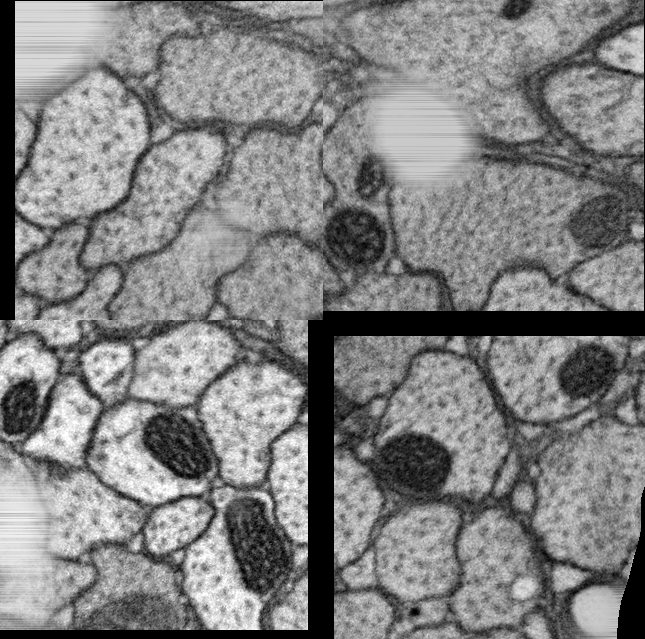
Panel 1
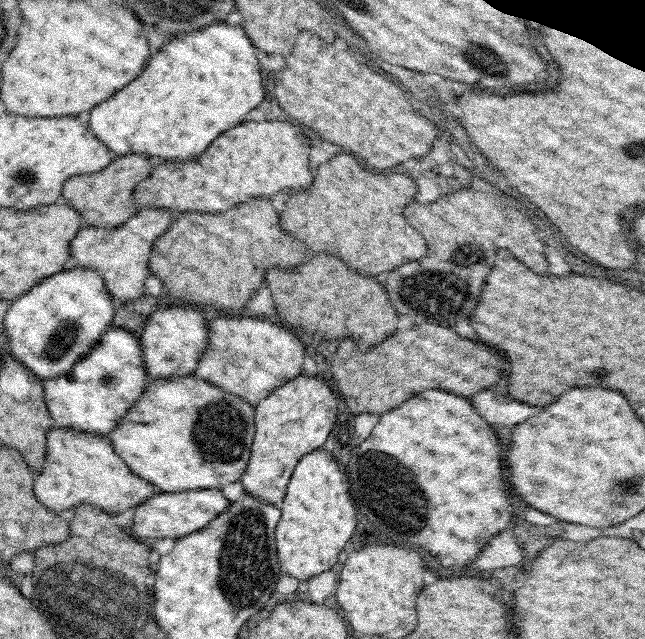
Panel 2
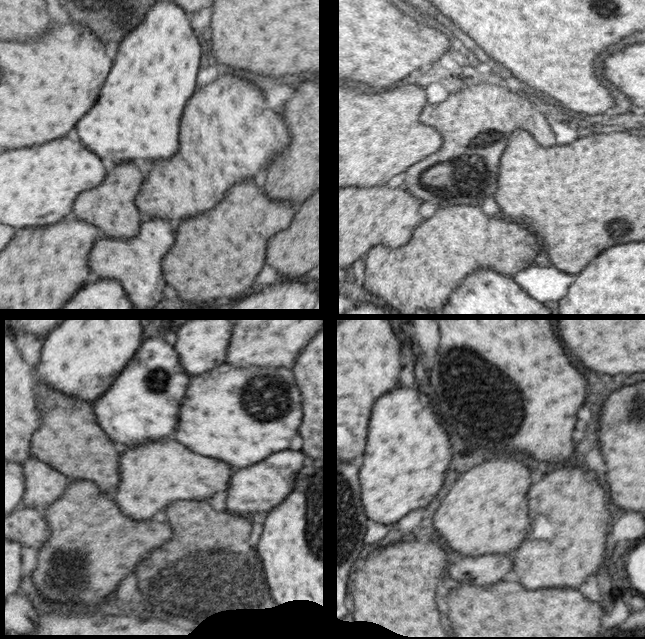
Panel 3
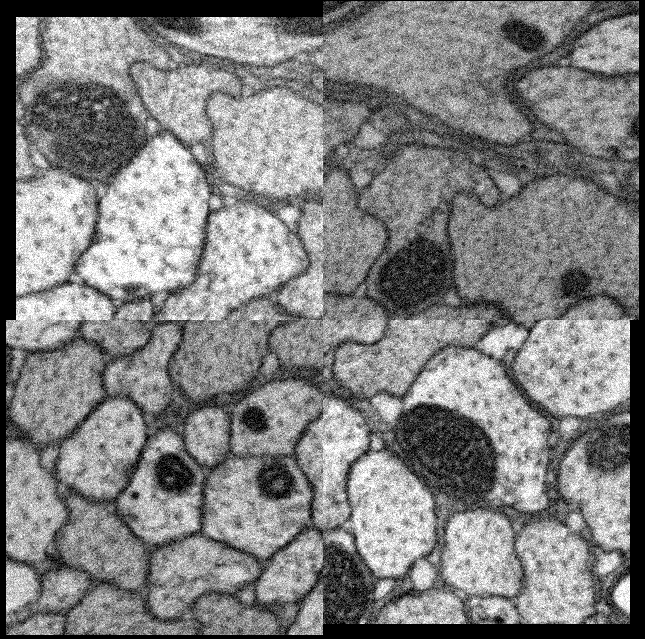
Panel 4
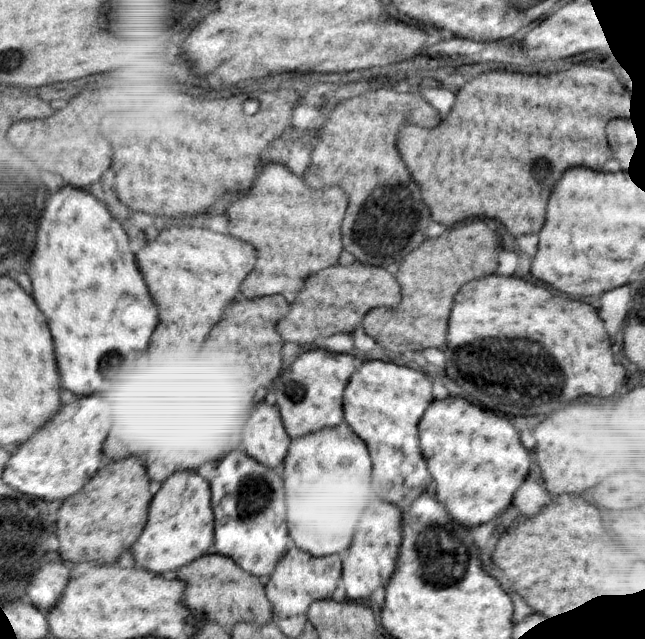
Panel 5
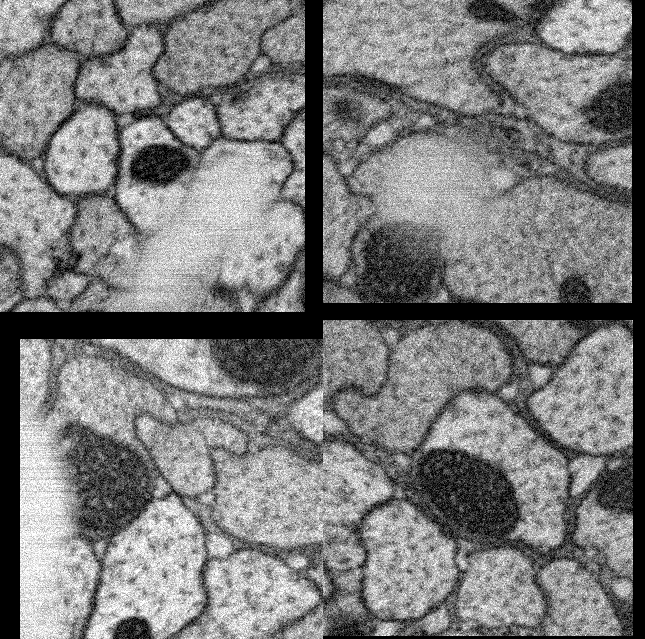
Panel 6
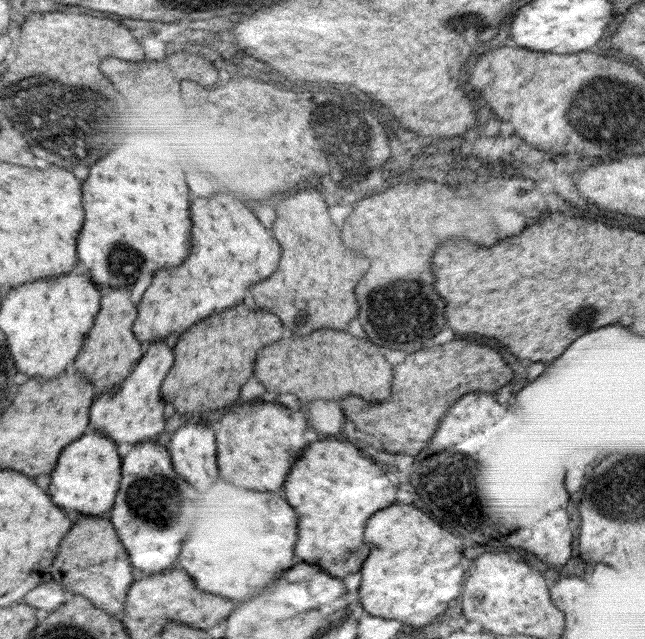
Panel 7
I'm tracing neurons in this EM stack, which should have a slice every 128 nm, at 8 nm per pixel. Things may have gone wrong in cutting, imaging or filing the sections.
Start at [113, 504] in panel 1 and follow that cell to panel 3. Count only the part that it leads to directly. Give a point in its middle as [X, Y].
[162, 473]

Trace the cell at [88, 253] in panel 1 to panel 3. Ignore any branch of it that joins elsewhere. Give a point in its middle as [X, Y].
[229, 131]

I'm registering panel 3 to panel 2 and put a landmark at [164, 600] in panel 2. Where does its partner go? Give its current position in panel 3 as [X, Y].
[273, 557]

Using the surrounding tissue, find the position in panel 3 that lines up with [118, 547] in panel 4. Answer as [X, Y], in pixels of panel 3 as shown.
[98, 460]

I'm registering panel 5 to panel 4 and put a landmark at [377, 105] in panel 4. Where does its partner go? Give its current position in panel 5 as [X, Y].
[288, 78]

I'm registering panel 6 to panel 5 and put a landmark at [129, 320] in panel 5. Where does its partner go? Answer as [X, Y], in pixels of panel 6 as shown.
[163, 601]

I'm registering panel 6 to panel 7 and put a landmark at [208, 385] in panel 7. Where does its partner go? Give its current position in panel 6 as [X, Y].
[211, 80]

